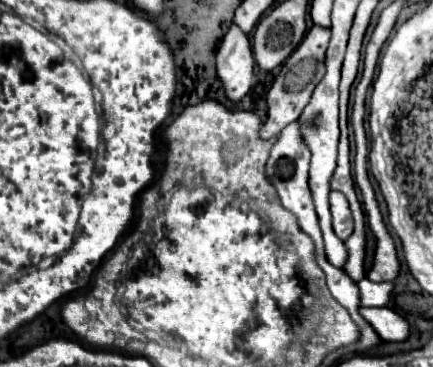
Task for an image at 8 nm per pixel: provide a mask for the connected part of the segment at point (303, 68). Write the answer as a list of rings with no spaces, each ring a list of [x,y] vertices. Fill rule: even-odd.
[[[314,25],[308,35],[304,37],[304,41],[298,45],[298,49],[286,59],[284,67],[280,69],[280,73],[276,75],[266,103],[268,103],[268,119],[260,129],[260,137],[262,139],[270,139],[276,137],[288,123],[296,121],[302,113],[302,109],[308,105],[314,87],[318,85],[318,81],[324,77],[324,55],[326,55],[326,47],[330,41],[330,29],[318,27]]]

